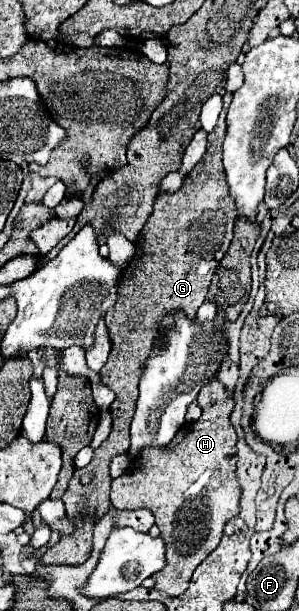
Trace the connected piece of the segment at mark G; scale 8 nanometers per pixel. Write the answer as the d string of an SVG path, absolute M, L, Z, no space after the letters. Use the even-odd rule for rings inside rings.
M224 93L224 107L214 131L208 133L208 149L198 165L186 175L184 187L172 195L156 197L154 213L146 221L136 239L136 257L120 273L118 297L114 307L106 313L106 325L112 339L112 351L108 363L100 371L102 383L116 393L116 399L110 407L112 413L112 433L108 439L94 451L94 457L88 467L74 471L62 501L66 505L66 515L76 519L82 507L96 507L98 515L104 515L110 503L110 483L108 473L110 461L118 453L126 453L130 447L130 421L136 409L138 399L138 379L142 375L144 363L150 357L156 335L160 335L160 321L164 315L182 309L188 317L194 319L196 309L204 303L212 275L230 247L232 229L236 221L236 203L232 203L226 173L222 167L222 141L226 135L226 111L230 107L232 93ZM92 471L94 479L90 485L82 485L80 477Z

